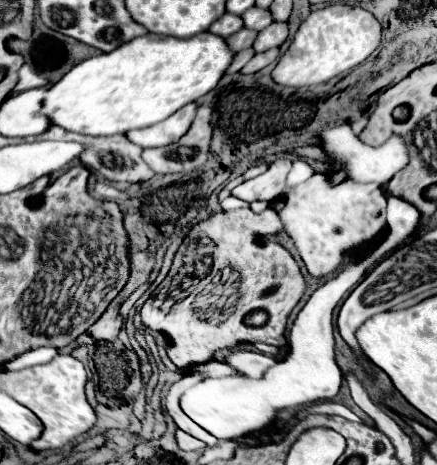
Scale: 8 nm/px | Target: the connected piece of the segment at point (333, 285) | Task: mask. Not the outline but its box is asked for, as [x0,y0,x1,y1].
[181,196,419,440]

